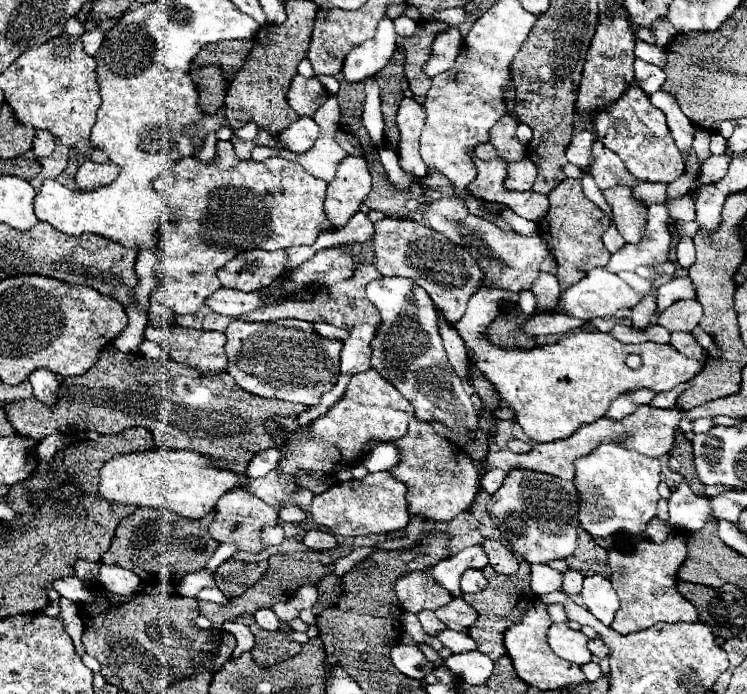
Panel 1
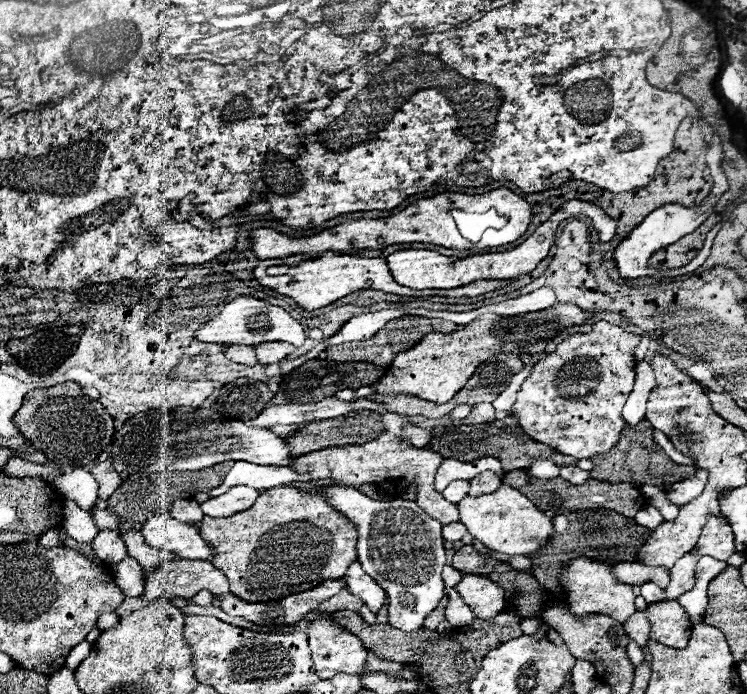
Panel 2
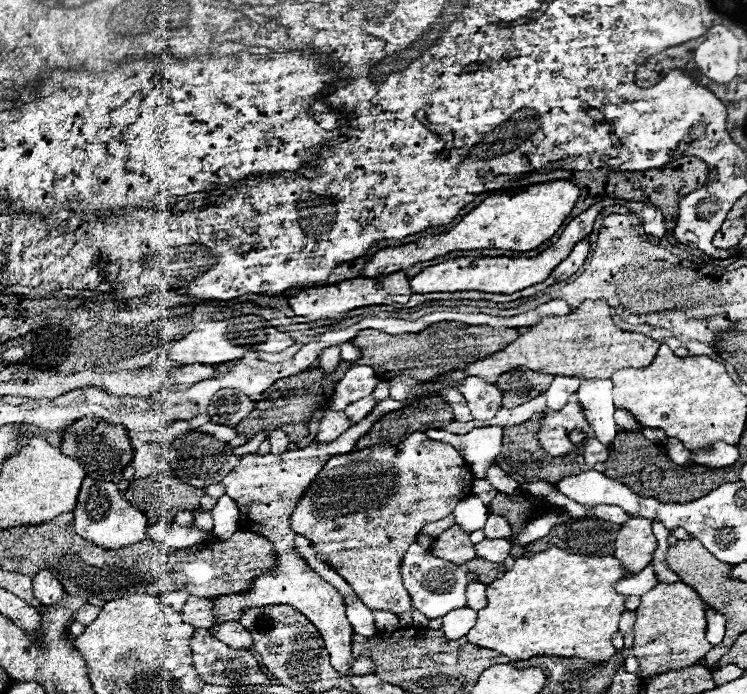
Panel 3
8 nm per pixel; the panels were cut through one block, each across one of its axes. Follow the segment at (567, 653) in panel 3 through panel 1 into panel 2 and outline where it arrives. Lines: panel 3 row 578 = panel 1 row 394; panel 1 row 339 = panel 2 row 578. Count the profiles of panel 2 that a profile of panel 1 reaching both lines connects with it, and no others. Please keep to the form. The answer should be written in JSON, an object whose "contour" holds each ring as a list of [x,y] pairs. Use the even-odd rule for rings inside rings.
{"contour":[[[574,558],[570,562],[568,570],[564,572],[562,586],[564,586],[566,594],[564,596],[550,596],[546,602],[562,598],[572,608],[572,612],[576,612],[576,616],[584,616],[584,614],[608,614],[610,618],[616,618],[618,622],[626,622],[636,611],[634,604],[636,596],[633,592],[633,586],[618,582],[612,576],[612,566],[610,564],[592,562],[588,558]],[[464,574],[460,584],[456,586],[462,600],[472,608],[476,618],[494,618],[496,614],[504,612],[506,600],[504,590],[498,588],[492,580],[484,576]]]}

